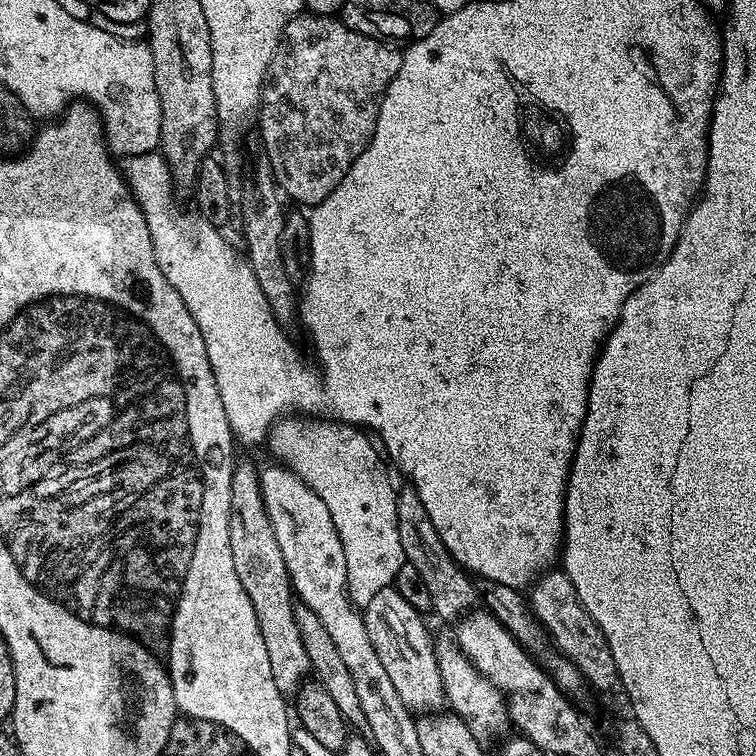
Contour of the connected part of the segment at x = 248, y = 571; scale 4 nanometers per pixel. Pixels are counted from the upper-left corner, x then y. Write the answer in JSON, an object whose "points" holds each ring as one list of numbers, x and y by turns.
{"points":[[239,464,232,469,230,486,230,554,234,554,238,582,242,582,242,590,246,590,254,606,258,630,262,630,262,642,266,642,266,654,270,658,274,682,284,697,292,698,300,690,298,680,309,679,312,663,306,654,306,646,302,646,302,634,294,618,297,605,294,603,292,583,264,508,260,473,257,466]]}

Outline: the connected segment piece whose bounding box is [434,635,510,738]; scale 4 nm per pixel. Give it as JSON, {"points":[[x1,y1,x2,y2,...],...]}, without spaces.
{"points":[[450,635,436,636,434,640,436,668,441,676,441,682,444,684,444,695,447,703,452,703,451,711,457,716,461,716,463,720,472,728,472,733,478,738,484,736,492,736,499,728,504,728,510,724,510,708,506,703,506,696,500,688,489,680,488,676,484,675,472,664,472,660,463,652,460,645]]}

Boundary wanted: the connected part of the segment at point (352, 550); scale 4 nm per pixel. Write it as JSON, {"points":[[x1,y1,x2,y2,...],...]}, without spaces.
{"points":[[284,418,272,425,266,444,272,447,275,459,296,472,329,507,345,551,348,595,355,600,357,609,364,610,368,598,358,598,361,576,377,576,377,585,387,587,406,563,396,521,398,492,394,484,384,484,376,472,364,472,364,464,320,464,320,460,316,460,316,436,324,436,324,432,328,432,328,422,323,419]]}

